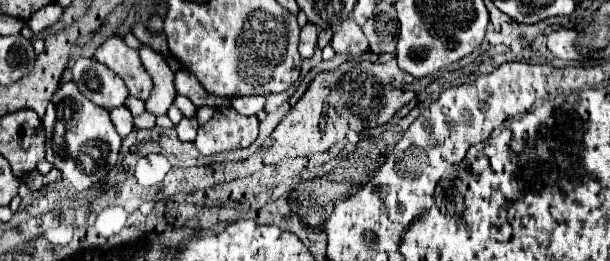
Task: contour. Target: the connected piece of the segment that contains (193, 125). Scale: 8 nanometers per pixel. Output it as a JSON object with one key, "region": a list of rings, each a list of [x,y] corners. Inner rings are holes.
{"region":[[[183,118],[179,124],[177,124],[177,134],[179,134],[179,140],[187,140],[187,142],[193,142],[195,136],[197,136],[197,118]]]}

